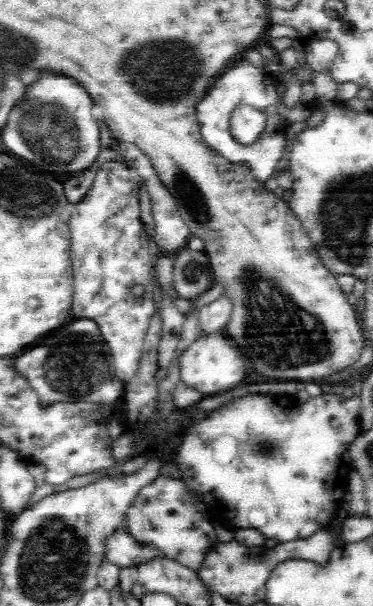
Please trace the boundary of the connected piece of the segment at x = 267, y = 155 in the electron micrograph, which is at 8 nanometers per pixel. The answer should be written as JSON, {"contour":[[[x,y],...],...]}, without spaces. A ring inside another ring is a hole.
{"contour":[[[248,60],[240,61],[232,69],[222,73],[222,77],[216,79],[214,85],[207,91],[208,95],[196,107],[197,121],[205,144],[230,163],[248,168],[249,173],[261,182],[266,182],[272,177],[278,161],[284,155],[284,145],[286,145],[284,138],[286,120],[280,117],[277,107],[279,96],[276,93],[276,85],[278,82],[276,77],[265,69],[255,67]],[[240,106],[256,108],[266,114],[266,127],[252,145],[240,143],[231,133],[231,113]]]}

